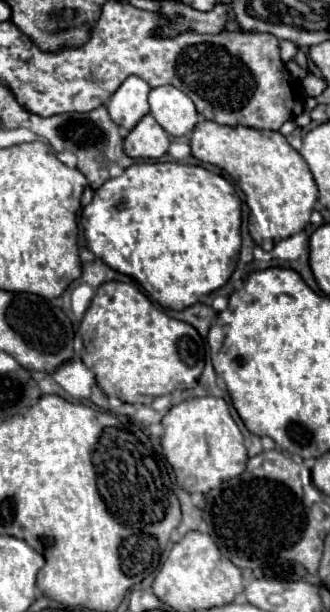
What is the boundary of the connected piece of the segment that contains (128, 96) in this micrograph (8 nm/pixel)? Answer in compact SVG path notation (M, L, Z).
M134 75L128 77L106 103L112 121L128 131L134 129L134 125L150 111L148 91L150 85L144 79Z

